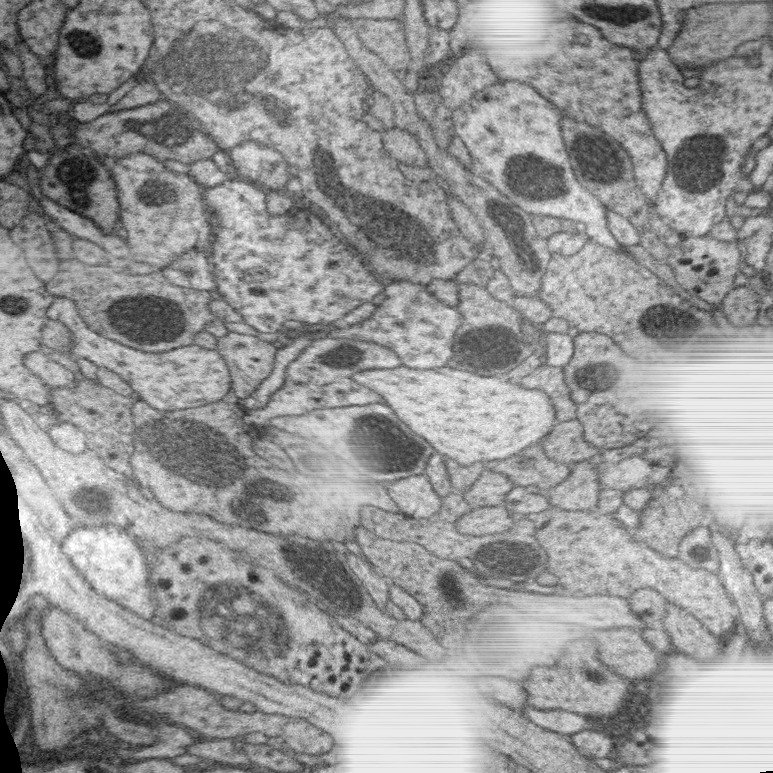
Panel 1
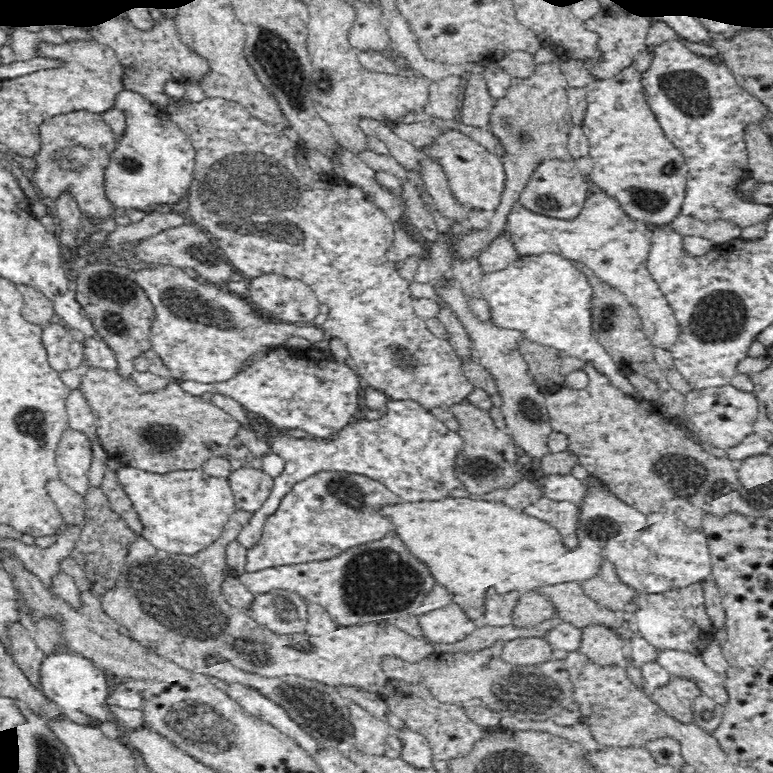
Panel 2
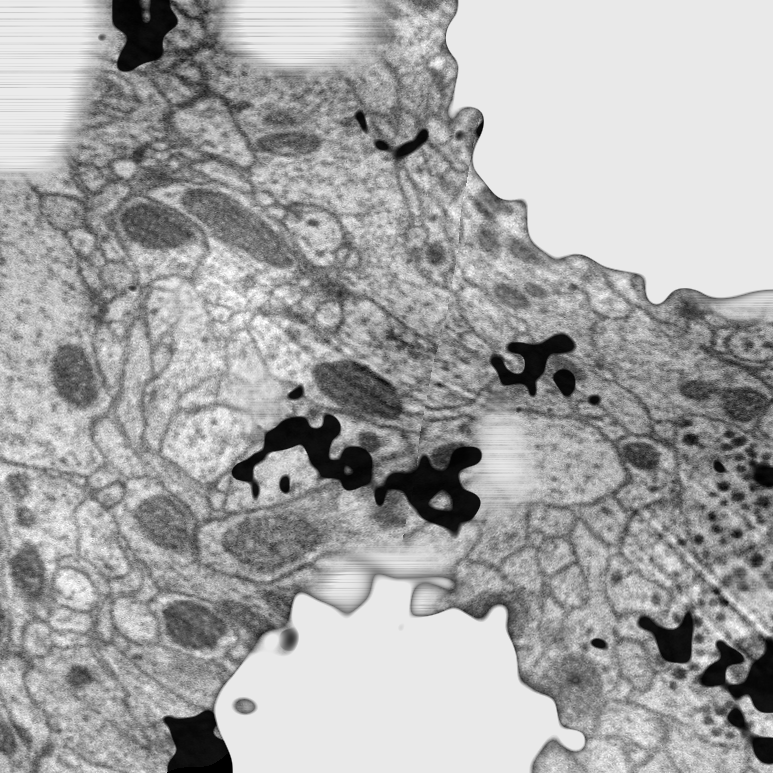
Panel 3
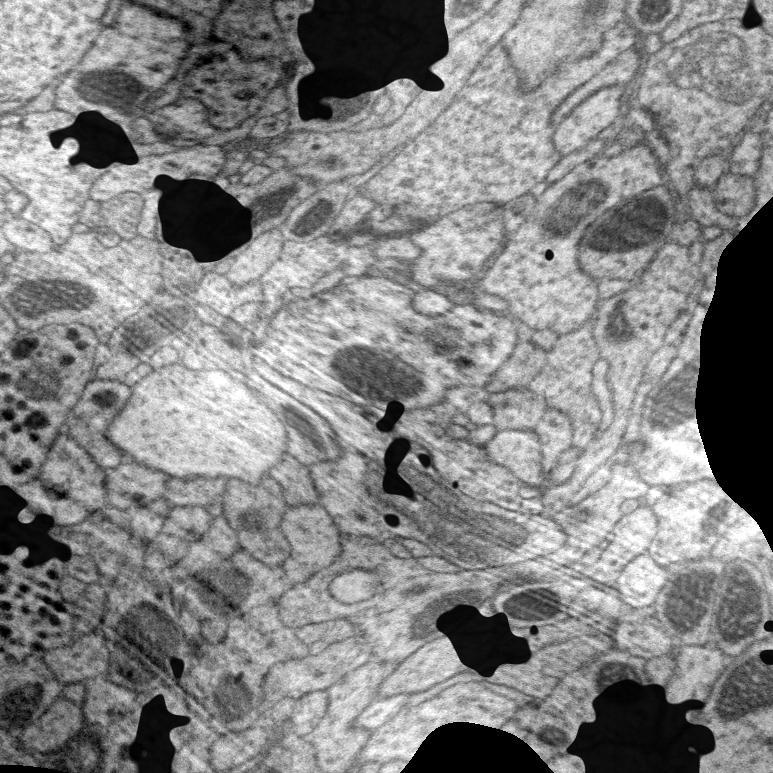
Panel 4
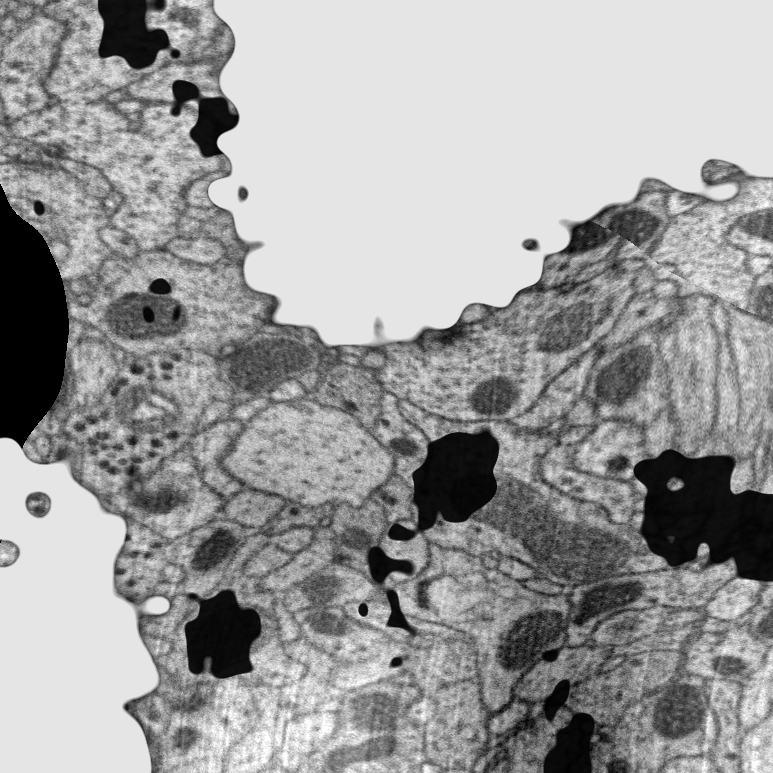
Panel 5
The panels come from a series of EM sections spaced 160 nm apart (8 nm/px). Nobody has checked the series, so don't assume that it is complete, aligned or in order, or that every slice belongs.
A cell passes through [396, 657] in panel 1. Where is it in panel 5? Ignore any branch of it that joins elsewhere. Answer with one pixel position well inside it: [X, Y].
[686, 588]

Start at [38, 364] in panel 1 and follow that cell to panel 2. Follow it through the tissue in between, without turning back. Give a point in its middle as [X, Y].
[71, 506]

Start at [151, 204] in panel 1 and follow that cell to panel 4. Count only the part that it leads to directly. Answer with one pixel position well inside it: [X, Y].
[538, 269]

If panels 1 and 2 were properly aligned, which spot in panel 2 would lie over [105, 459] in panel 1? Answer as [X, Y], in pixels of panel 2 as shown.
[86, 600]

